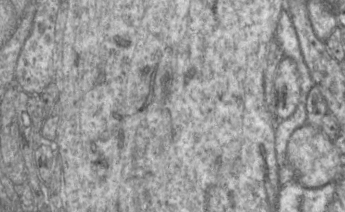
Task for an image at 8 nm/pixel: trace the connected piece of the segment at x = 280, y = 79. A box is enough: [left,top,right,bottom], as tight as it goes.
[275,57,300,120]

